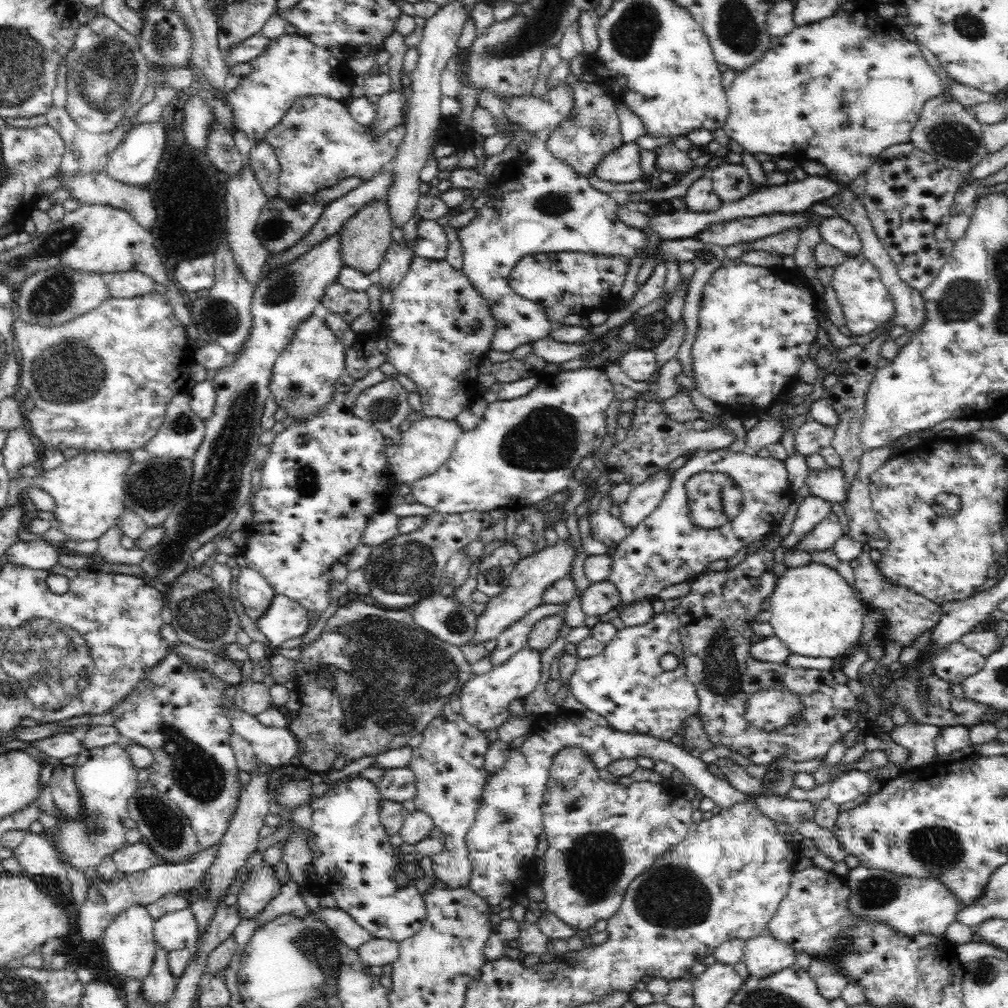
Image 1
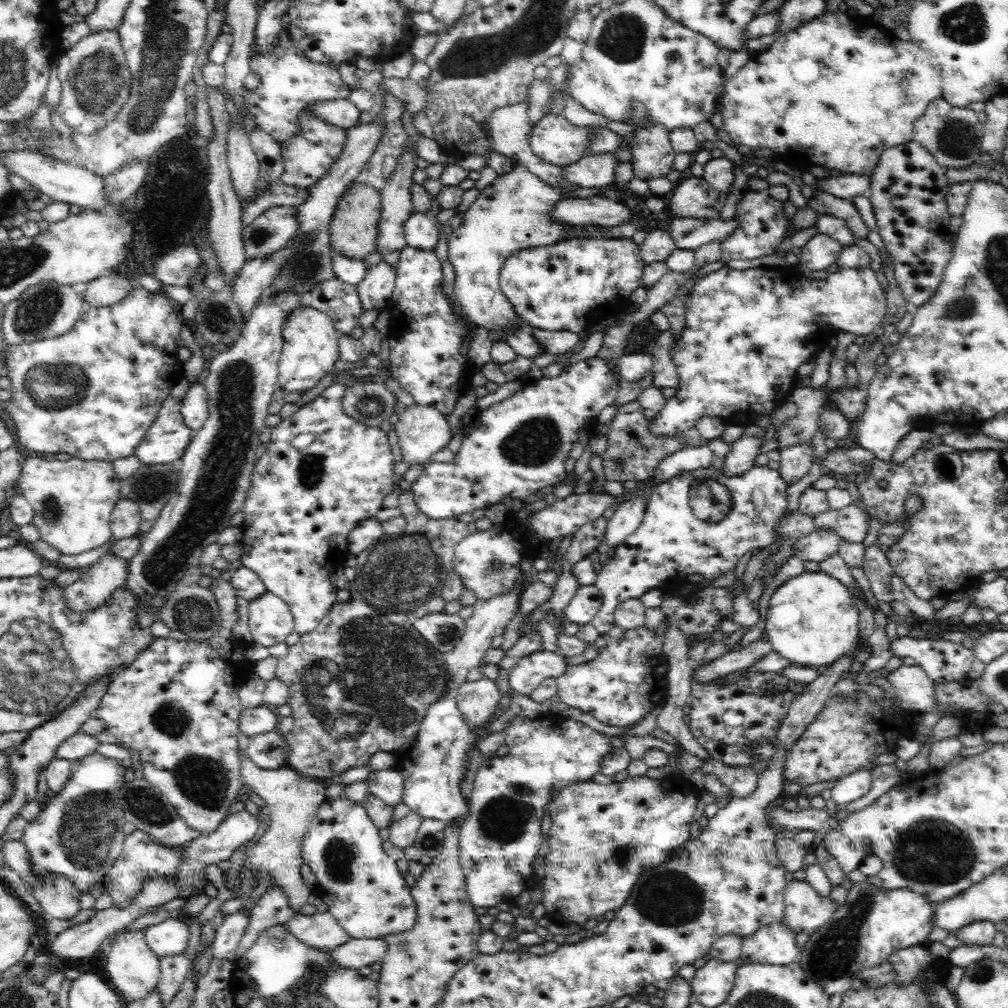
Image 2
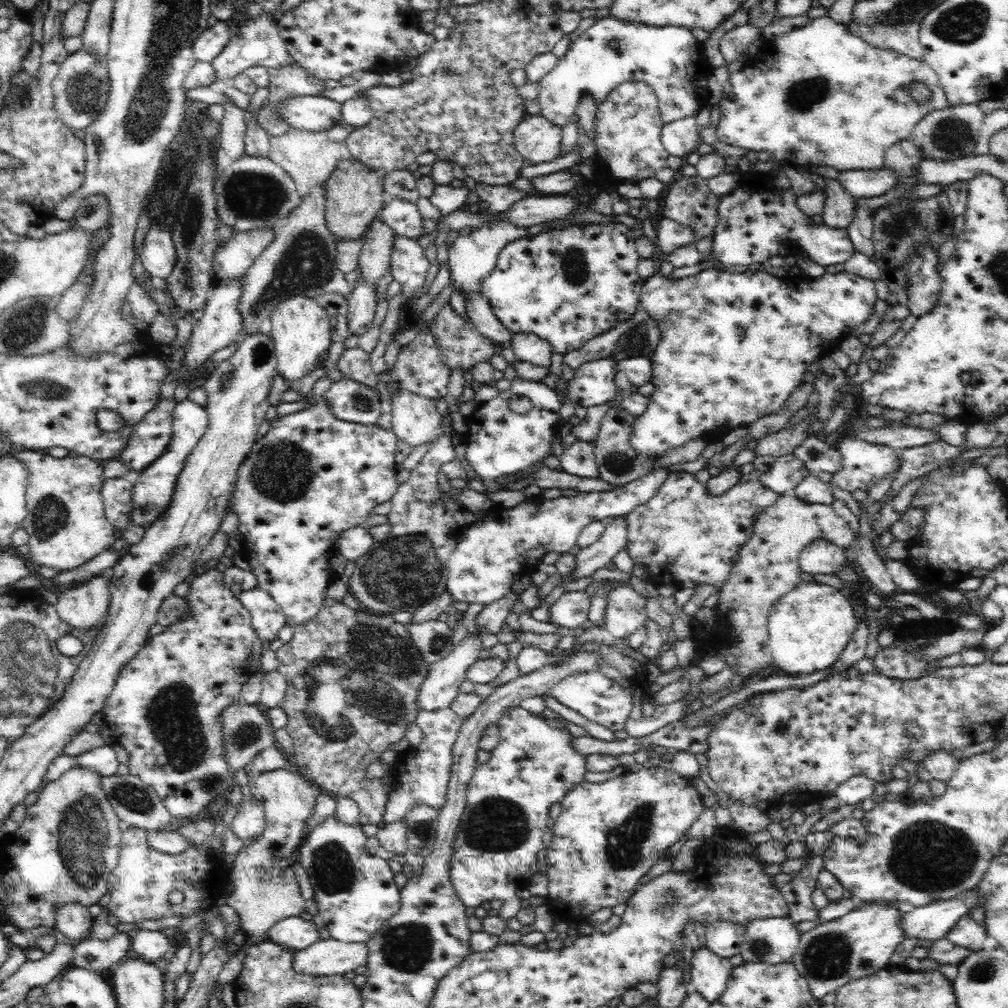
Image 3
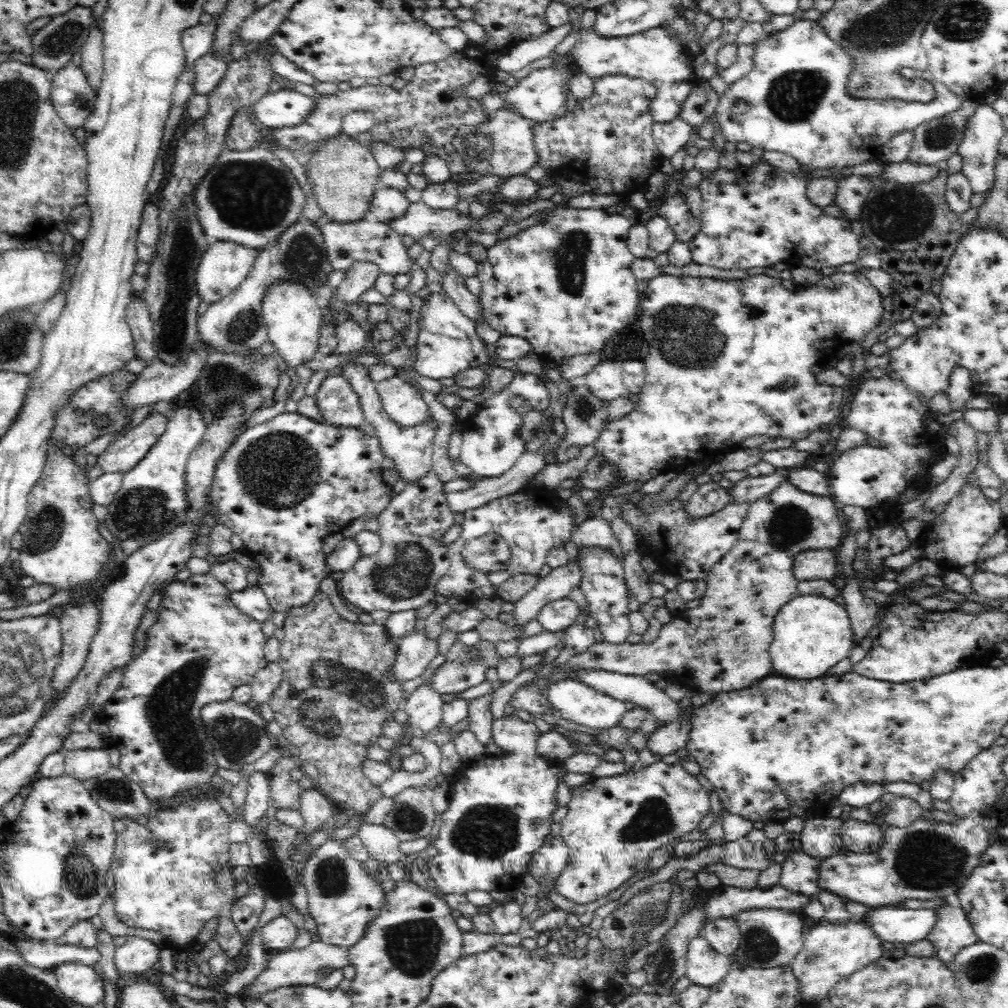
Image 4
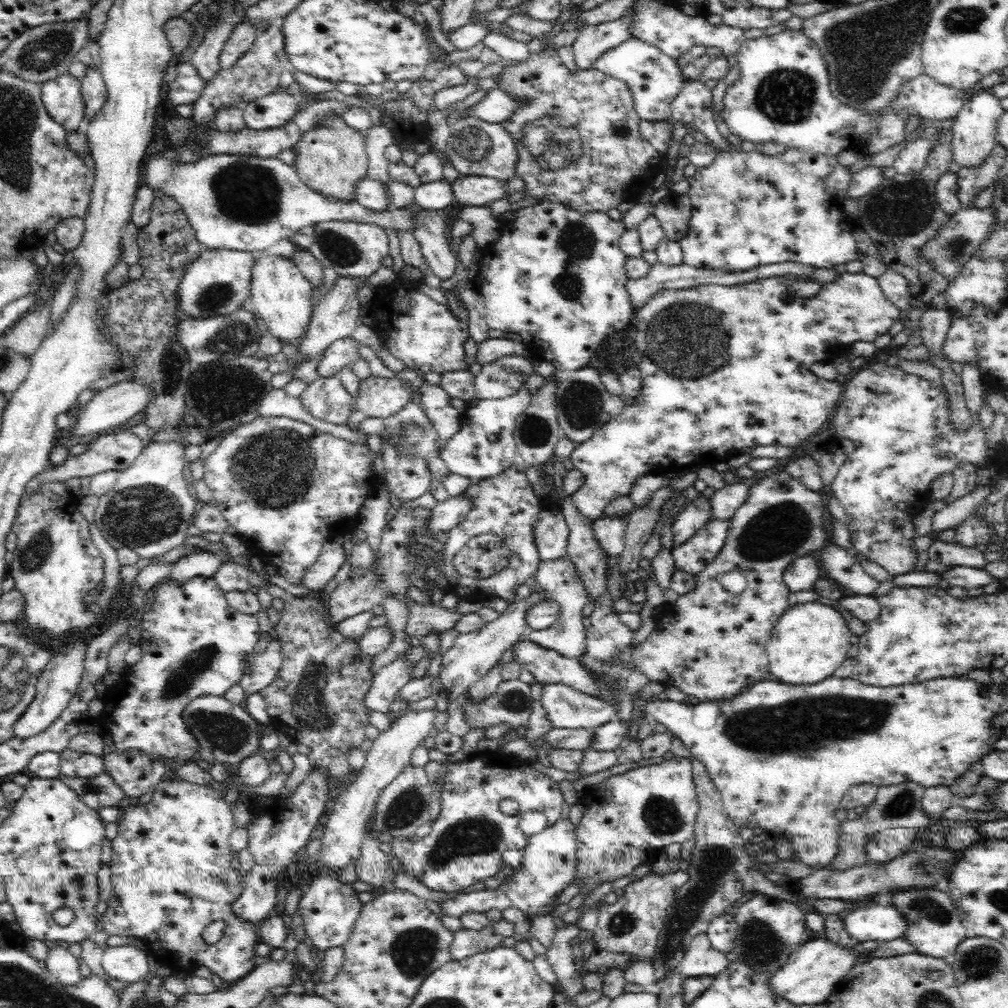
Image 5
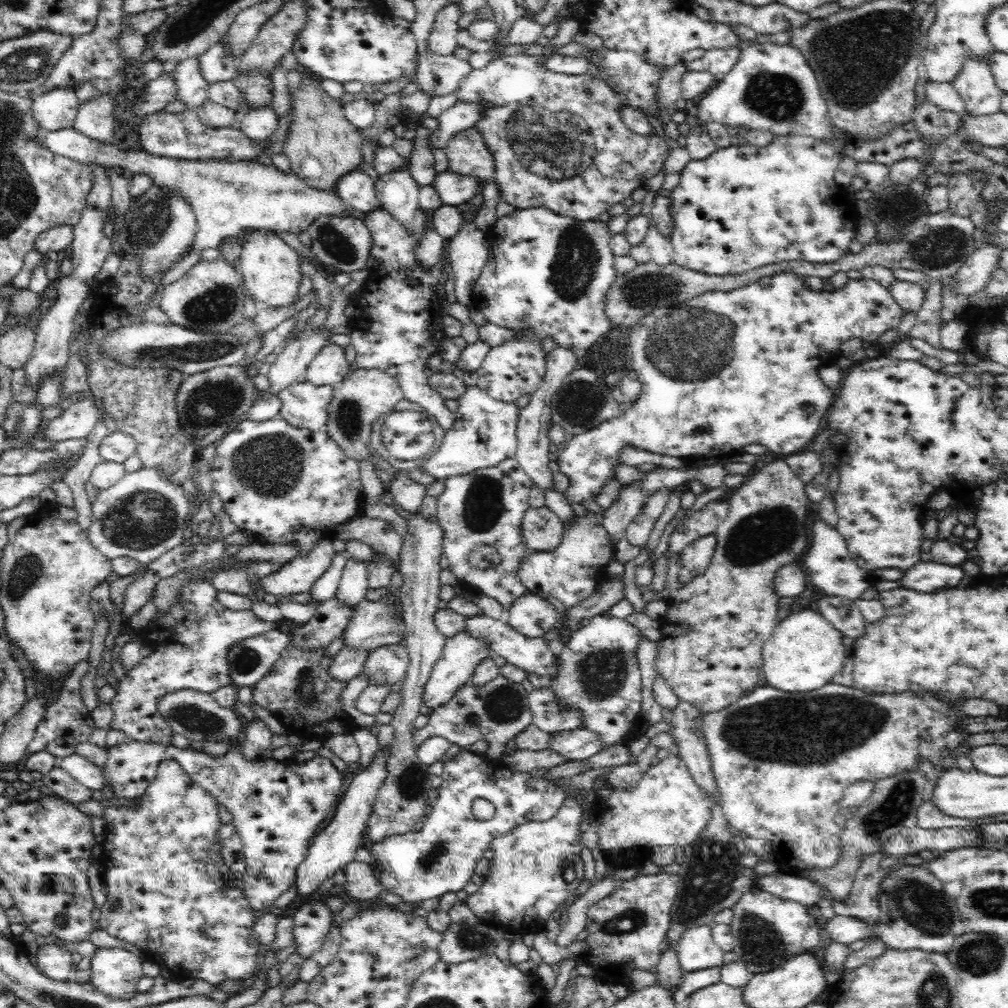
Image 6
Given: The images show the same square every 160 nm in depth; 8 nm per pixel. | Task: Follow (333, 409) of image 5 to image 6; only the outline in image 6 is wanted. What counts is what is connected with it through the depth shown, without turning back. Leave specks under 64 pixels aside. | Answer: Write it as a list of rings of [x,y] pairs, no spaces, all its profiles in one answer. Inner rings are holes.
[[[311,382],[292,383],[278,394],[279,416],[292,428],[323,432],[334,386],[316,386]]]

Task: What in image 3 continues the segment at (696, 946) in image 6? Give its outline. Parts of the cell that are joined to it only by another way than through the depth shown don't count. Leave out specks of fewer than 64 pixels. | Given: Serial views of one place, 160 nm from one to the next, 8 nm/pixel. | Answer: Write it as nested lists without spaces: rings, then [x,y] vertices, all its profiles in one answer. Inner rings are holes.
[[[701,945],[694,949],[689,961],[689,988],[698,991],[708,1002],[714,1002],[724,992],[732,968],[728,959],[714,954],[706,945]]]

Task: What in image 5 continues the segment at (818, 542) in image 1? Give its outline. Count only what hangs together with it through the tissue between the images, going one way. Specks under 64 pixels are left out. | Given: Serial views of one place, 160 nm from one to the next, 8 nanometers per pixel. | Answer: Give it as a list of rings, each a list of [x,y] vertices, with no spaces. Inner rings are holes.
[[[810,555],[796,558],[783,572],[783,581],[788,592],[802,592],[802,590],[811,590],[814,582],[822,576],[819,569],[819,562],[816,562]]]

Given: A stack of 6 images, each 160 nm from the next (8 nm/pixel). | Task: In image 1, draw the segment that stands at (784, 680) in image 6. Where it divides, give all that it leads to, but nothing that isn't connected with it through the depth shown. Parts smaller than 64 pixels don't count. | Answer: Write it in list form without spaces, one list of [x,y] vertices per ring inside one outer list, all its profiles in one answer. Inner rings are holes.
[[[822,564],[790,567],[775,584],[769,597],[770,618],[774,636],[788,648],[791,655],[834,659],[842,656],[859,641],[867,606],[837,570]]]

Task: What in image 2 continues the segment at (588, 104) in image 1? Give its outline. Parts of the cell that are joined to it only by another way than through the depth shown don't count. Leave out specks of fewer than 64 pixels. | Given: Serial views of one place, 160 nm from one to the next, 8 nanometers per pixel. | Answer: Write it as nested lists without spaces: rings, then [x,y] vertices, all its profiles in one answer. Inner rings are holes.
[[[546,112],[532,126],[528,145],[538,158],[562,167],[584,156],[590,136],[590,127],[576,127],[564,116]]]

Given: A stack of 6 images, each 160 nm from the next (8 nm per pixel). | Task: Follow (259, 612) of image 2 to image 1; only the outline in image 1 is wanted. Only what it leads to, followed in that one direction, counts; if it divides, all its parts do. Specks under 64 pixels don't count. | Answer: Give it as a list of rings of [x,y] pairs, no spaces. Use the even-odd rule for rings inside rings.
[[[275,595],[268,604],[268,610],[254,622],[268,640],[269,651],[282,643],[306,632],[306,611],[302,605],[284,595]]]

